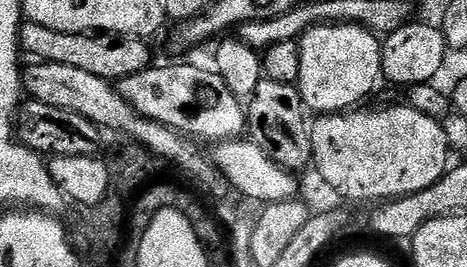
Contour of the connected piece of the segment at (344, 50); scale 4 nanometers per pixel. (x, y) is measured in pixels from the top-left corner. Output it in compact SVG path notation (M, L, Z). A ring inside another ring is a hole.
M319 24L300 37L300 78L298 87L305 109L312 114L346 112L363 105L368 95L382 80L380 61L381 41L375 32L369 32L360 24Z

